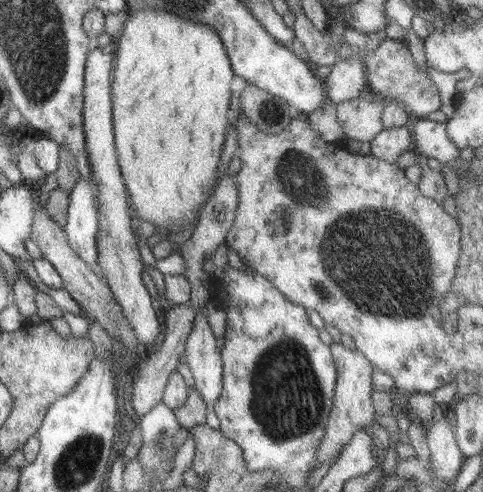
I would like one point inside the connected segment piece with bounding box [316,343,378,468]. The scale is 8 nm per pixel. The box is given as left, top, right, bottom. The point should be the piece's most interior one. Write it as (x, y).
(353, 409)

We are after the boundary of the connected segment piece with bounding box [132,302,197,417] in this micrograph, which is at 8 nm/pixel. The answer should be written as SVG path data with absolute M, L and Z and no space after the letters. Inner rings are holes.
M188 302L174 306L168 311L166 319L162 318L163 326L165 326L161 337L162 342L151 349L148 360L138 370L137 381L134 380L134 386L132 386L132 408L138 416L143 417L162 402L163 392L168 384L170 373L176 370L179 364L178 360L180 360L180 356L183 356L184 342L192 330L193 319L196 315L195 306Z

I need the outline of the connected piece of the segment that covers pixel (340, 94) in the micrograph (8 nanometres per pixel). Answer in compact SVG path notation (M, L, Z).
M350 55L347 59L336 61L331 73L325 79L328 97L334 104L350 98L360 98L364 85L369 89L365 73L362 58L354 60Z

